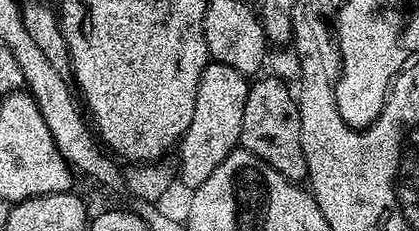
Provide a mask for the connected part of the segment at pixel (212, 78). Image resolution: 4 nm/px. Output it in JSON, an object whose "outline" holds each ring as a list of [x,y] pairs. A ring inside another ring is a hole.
{"outline":[[[206,64],[196,89],[196,109],[192,109],[192,121],[177,144],[177,174],[180,183],[187,189],[204,185],[219,165],[239,146],[240,125],[244,121],[244,101],[248,101],[250,83],[247,76],[241,75],[232,65]]]}

